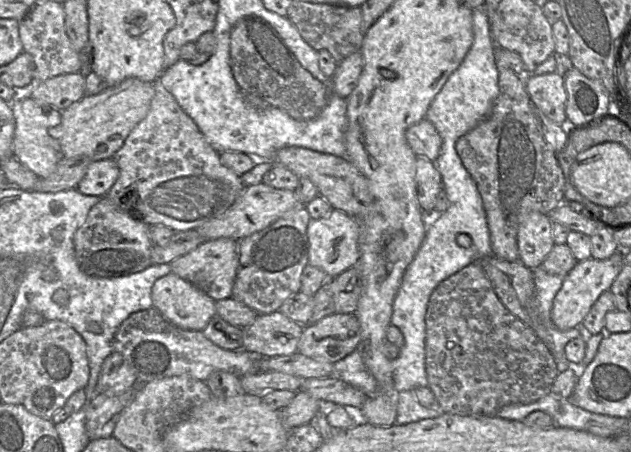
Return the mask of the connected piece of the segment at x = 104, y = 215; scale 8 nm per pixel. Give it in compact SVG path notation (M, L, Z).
M107 196L101 197L74 235L74 253L78 267L88 276L101 278L127 276L148 268L152 265L151 249L154 245L149 228L149 225L113 205Z

